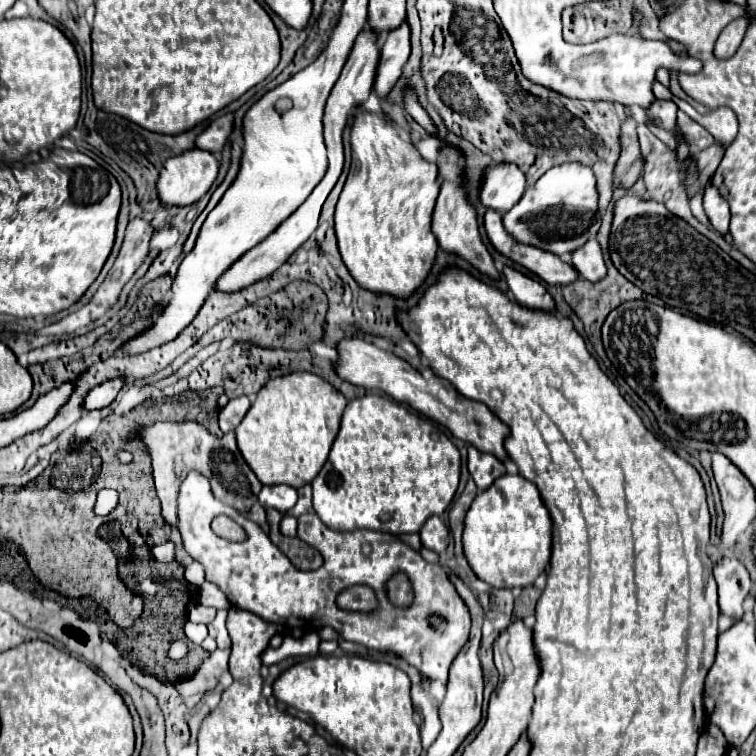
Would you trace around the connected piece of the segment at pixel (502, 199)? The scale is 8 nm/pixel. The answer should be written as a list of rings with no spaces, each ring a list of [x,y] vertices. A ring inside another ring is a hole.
[[[499,164],[485,170],[481,202],[487,208],[509,212],[525,194],[525,174],[515,164]]]

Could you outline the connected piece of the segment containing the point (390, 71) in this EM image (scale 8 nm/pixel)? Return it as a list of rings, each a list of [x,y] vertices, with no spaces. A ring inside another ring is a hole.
[[[403,20],[403,24],[391,30],[383,42],[379,74],[375,80],[375,92],[379,98],[385,98],[397,84],[409,54],[411,54],[411,28],[407,20]]]

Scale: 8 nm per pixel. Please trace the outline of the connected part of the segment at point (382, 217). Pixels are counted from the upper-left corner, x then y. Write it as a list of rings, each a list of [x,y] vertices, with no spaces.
[[[367,110],[355,114],[351,126],[351,154],[351,170],[335,210],[335,232],[343,262],[359,286],[405,298],[427,278],[437,252],[437,238],[431,232],[431,214],[439,194],[437,164],[421,158],[417,148],[405,142],[383,114]]]

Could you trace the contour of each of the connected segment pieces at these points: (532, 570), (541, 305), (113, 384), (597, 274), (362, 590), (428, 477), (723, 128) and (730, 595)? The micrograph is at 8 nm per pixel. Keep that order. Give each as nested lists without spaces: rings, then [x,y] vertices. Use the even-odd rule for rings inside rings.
[[[503,474],[475,496],[467,512],[463,548],[475,574],[495,588],[531,586],[551,560],[551,514],[537,486],[519,474]]]
[[[505,266],[503,274],[505,274],[505,280],[509,284],[509,290],[513,292],[515,300],[519,304],[523,304],[527,308],[531,306],[535,310],[553,310],[555,308],[551,294],[547,292],[547,288],[539,280],[533,280],[511,266]]]
[[[113,378],[111,382],[103,382],[103,384],[95,386],[95,388],[89,390],[89,394],[85,396],[83,408],[85,408],[85,410],[99,410],[99,408],[109,406],[109,404],[115,400],[117,392],[123,388],[123,384],[125,384],[123,378]]]
[[[593,238],[585,246],[573,252],[573,266],[579,270],[579,274],[591,282],[599,282],[601,278],[607,276],[607,266],[605,258],[601,252],[601,244]]]
[[[353,586],[347,588],[339,594],[337,606],[343,610],[353,610],[353,612],[371,612],[377,608],[377,598],[375,592],[367,586]]]
[[[383,396],[355,398],[347,404],[331,454],[311,482],[313,508],[331,530],[379,530],[389,534],[419,532],[429,516],[441,516],[451,504],[461,476],[461,454],[447,434],[427,418]]]
[[[675,100],[675,102],[683,112],[687,112],[693,120],[697,120],[703,128],[707,128],[713,134],[713,138],[717,142],[721,142],[723,146],[729,146],[735,140],[735,136],[737,136],[737,116],[731,108],[721,106],[721,108],[711,110],[709,114],[701,116],[687,102],[683,102],[683,100]]]
[[[729,552],[713,566],[713,576],[719,588],[721,612],[733,620],[741,620],[745,610],[743,602],[751,592],[751,578],[747,568]]]

